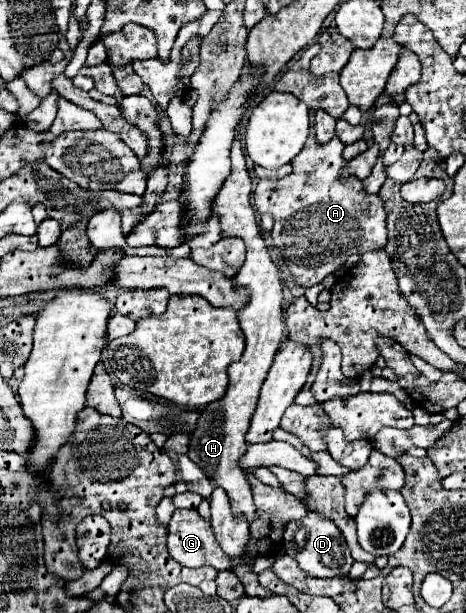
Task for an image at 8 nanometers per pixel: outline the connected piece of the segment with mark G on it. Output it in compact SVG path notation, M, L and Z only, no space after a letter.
M181 509L173 513L169 523L167 549L169 555L183 567L209 565L217 571L225 571L233 565L233 561L215 541L211 525L201 519L195 509Z

